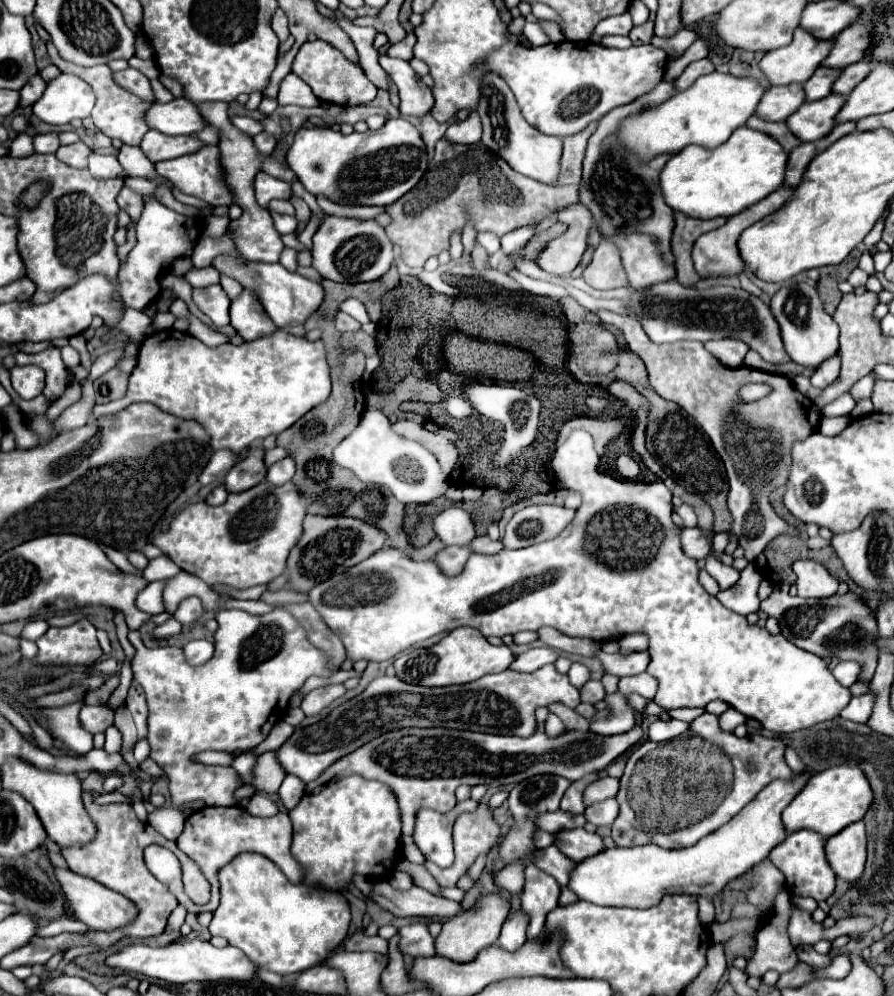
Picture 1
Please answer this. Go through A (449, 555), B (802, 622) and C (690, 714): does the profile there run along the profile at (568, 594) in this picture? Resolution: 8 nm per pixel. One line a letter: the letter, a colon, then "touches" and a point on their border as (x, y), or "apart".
A: touches (451, 575)
B: touches (800, 647)
C: touches (685, 707)

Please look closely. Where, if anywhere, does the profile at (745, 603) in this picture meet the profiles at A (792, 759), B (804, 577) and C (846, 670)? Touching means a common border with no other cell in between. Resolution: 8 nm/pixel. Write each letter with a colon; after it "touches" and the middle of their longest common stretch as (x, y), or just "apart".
A: apart
B: apart
C: apart

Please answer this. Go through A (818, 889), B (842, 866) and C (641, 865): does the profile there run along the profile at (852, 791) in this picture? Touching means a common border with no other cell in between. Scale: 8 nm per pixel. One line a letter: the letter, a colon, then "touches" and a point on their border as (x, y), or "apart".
A: touches (810, 830)
B: touches (844, 828)
C: touches (790, 802)

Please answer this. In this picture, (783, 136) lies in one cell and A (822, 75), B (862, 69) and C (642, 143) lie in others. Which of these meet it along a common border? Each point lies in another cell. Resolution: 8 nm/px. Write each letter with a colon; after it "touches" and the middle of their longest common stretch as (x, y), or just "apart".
A: apart
B: apart
C: touches (748, 118)

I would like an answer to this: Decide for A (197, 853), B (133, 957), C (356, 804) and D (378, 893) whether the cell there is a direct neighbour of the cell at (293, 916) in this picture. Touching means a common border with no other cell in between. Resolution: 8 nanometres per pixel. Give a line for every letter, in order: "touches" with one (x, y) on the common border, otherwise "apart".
A: touches (261, 855)
B: touches (244, 954)
C: touches (322, 886)
D: apart

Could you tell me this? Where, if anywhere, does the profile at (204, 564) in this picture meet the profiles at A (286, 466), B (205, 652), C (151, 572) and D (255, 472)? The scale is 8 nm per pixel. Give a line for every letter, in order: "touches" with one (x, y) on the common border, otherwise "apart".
A: touches (277, 485)
B: apart
C: touches (173, 561)
D: touches (248, 488)

